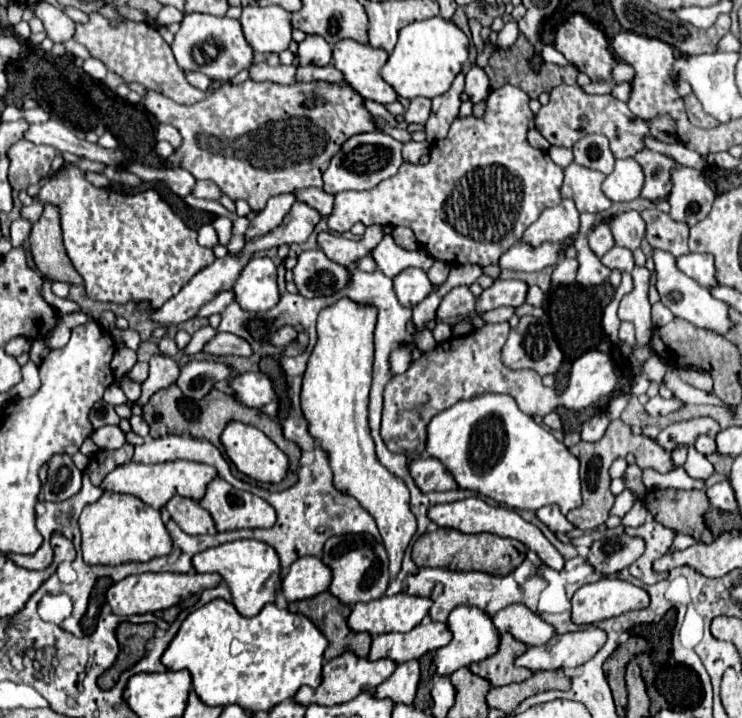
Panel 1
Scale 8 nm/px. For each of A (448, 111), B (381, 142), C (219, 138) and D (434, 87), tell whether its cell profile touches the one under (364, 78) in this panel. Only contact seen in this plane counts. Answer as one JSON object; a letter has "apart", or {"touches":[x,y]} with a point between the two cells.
{"A":"apart","B":"apart","C":{"touches":[354,90]},"D":{"touches":[384,79]}}

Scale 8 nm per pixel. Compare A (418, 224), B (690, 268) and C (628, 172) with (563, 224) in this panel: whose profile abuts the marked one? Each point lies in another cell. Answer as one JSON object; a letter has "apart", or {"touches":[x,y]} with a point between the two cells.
{"A":{"touches":[538,216]},"B":"apart","C":"apart"}

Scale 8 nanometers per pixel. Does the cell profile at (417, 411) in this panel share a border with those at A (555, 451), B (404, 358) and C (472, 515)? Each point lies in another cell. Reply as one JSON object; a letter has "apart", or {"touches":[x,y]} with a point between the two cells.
{"A":{"touches":[469,399]},"B":{"touches":[405,371]},"C":"apart"}

